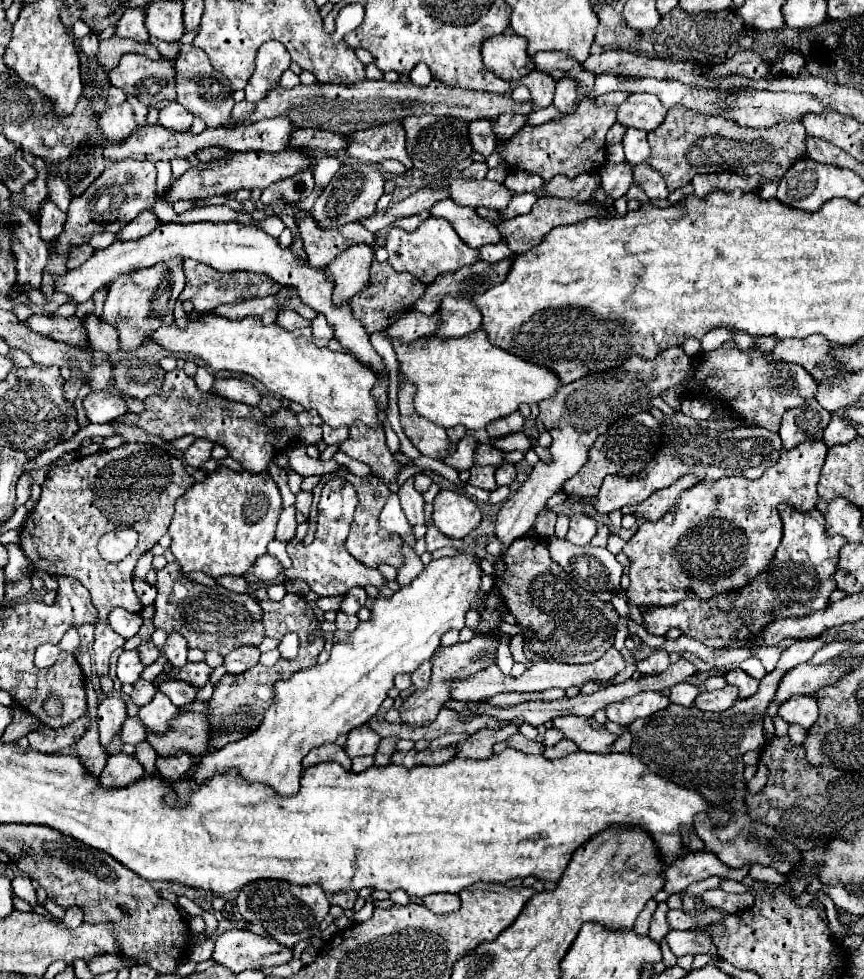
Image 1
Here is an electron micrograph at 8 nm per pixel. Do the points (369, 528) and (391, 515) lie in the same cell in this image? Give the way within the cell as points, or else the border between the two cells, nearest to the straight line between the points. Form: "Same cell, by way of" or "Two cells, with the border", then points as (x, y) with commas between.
Two cells, with the border (391, 493), (381, 511), (379, 523), (388, 532), (399, 534), (403, 538), (403, 543)

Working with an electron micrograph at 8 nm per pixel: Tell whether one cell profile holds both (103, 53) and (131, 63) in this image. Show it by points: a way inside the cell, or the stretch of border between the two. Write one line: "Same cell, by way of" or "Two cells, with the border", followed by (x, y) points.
Two cells, with the border (109, 71), (113, 70), (114, 68), (117, 68), (119, 66), (120, 60), (123, 58), (123, 55), (126, 54), (139, 54), (153, 61), (162, 59)

